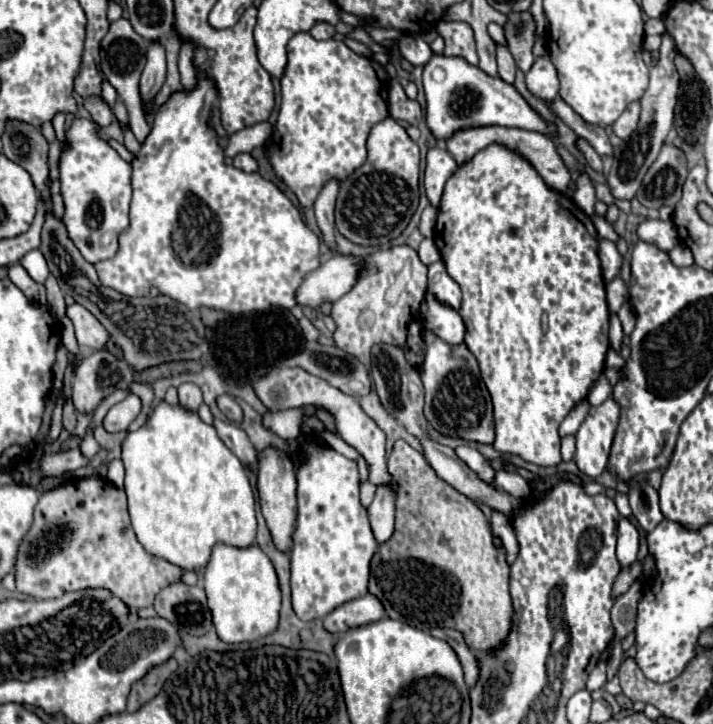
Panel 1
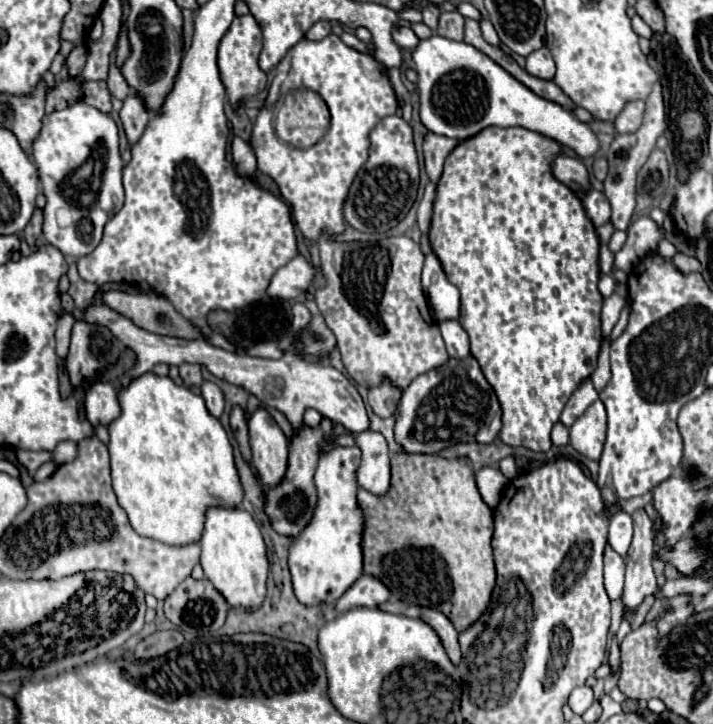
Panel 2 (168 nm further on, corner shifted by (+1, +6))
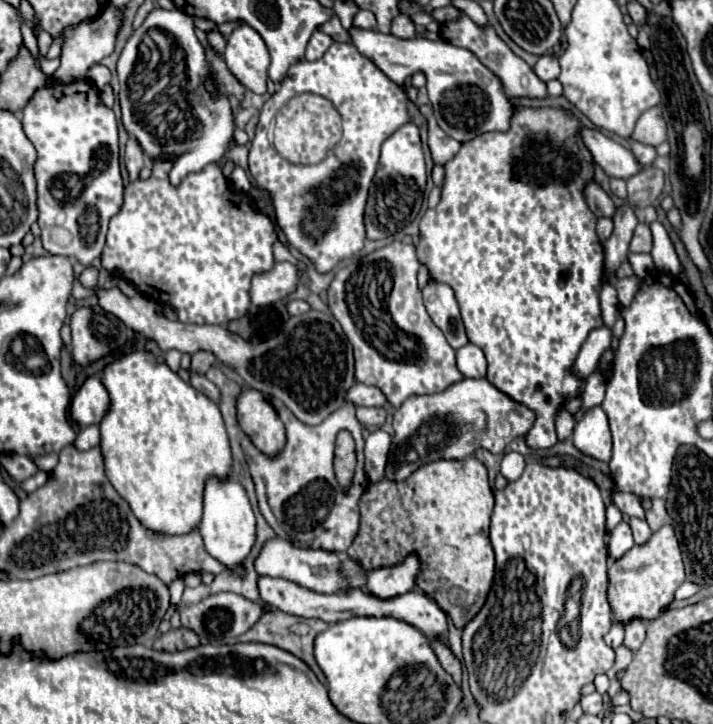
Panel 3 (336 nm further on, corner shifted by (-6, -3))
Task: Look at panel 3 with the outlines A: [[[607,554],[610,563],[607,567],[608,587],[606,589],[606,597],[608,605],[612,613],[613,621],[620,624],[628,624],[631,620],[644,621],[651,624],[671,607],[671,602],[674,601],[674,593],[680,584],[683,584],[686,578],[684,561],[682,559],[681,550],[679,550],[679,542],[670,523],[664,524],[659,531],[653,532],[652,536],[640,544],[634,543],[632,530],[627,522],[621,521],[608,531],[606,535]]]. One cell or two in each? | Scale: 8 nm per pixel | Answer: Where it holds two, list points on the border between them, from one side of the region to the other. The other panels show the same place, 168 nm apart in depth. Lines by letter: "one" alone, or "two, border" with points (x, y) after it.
A: two, border (634, 545), (620, 557), (610, 560)

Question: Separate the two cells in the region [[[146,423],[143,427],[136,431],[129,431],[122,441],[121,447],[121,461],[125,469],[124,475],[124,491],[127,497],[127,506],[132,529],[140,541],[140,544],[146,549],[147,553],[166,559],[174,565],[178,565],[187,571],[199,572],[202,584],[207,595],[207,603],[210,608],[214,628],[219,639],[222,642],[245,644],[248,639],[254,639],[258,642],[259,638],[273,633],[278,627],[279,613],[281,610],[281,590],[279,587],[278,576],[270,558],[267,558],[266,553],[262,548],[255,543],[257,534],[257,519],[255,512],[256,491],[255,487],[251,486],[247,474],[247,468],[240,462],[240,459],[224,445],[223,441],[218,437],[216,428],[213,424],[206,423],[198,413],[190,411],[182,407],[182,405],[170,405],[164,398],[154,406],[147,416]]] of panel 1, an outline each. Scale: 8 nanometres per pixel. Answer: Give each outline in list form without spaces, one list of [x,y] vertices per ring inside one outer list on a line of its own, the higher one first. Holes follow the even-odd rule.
[[[164,398],[154,406],[147,416],[146,423],[143,427],[138,428],[136,431],[129,431],[122,441],[121,447],[121,461],[125,469],[124,475],[124,491],[127,497],[127,506],[132,529],[140,541],[140,544],[146,549],[147,553],[166,559],[174,565],[178,565],[187,571],[203,572],[206,564],[210,559],[211,551],[216,543],[226,543],[234,547],[250,547],[256,541],[257,534],[257,519],[255,512],[256,491],[255,487],[251,486],[250,480],[247,474],[247,468],[240,462],[240,459],[224,445],[223,441],[218,437],[216,428],[213,424],[206,423],[198,413],[190,411],[182,407],[182,405],[170,405]]]
[[[218,542],[214,545],[208,564],[200,573],[202,584],[207,595],[214,628],[222,642],[245,644],[248,639],[258,642],[259,638],[273,633],[278,627],[281,610],[281,590],[278,576],[270,558],[255,542],[250,547],[234,547]]]

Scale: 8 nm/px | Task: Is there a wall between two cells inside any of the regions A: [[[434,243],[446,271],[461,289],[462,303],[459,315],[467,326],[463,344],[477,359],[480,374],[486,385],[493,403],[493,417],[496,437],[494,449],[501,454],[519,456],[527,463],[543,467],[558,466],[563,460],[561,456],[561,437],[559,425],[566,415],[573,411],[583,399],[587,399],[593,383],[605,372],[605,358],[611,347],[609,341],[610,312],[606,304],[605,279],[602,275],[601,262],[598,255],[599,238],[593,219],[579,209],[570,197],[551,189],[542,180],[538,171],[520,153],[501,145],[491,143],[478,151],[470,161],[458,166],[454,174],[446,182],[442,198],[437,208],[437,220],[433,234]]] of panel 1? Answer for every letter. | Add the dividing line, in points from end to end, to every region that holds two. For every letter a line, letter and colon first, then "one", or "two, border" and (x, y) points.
A: one

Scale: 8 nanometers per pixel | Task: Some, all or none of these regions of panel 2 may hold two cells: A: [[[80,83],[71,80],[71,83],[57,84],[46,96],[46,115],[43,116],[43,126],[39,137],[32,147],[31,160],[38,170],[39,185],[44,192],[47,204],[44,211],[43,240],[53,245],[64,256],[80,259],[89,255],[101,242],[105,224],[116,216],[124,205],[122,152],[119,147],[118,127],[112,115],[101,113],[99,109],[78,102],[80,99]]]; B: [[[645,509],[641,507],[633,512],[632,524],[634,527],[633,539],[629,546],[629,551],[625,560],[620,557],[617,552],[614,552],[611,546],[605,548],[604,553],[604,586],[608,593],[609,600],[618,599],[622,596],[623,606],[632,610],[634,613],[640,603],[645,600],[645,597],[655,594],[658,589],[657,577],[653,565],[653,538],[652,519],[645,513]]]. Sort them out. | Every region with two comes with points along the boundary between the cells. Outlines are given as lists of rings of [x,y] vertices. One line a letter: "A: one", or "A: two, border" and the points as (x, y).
A: two, border (77, 102), (75, 101), (64, 108), (46, 114)
B: two, border (624, 560), (625, 570), (622, 595)

